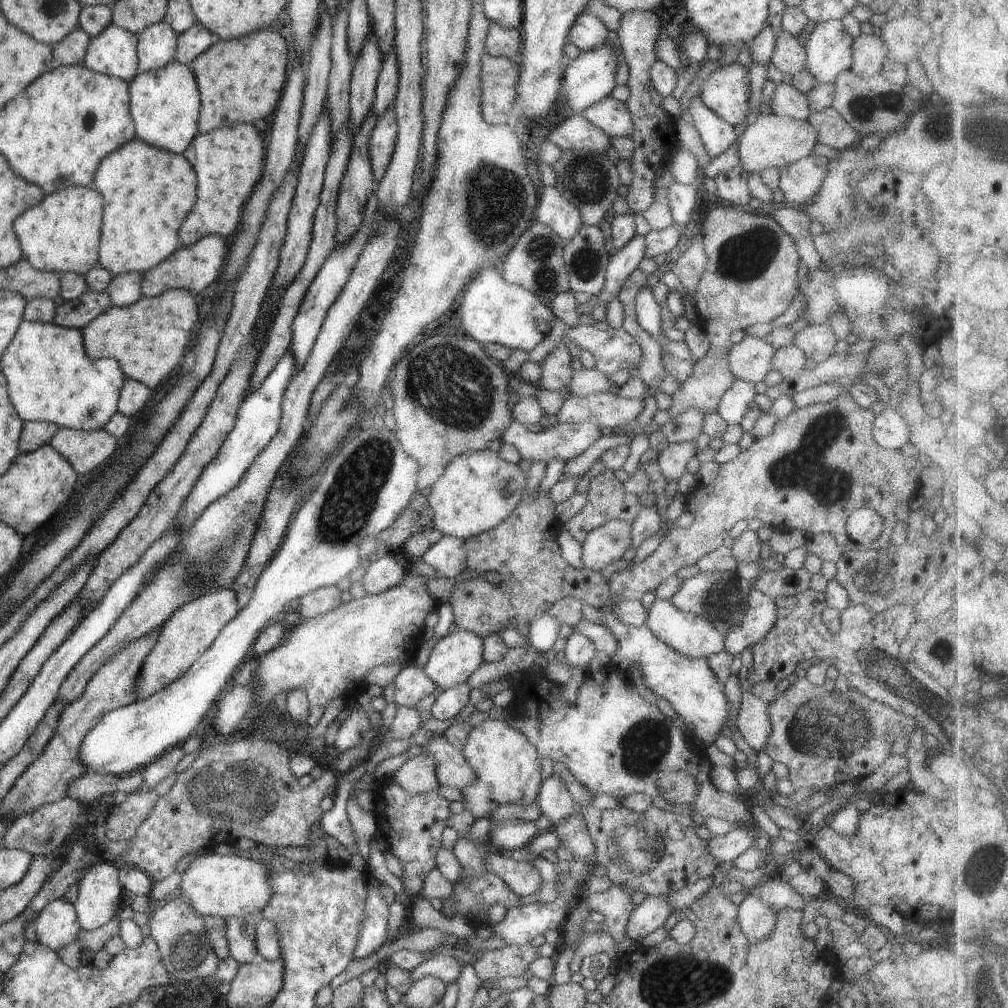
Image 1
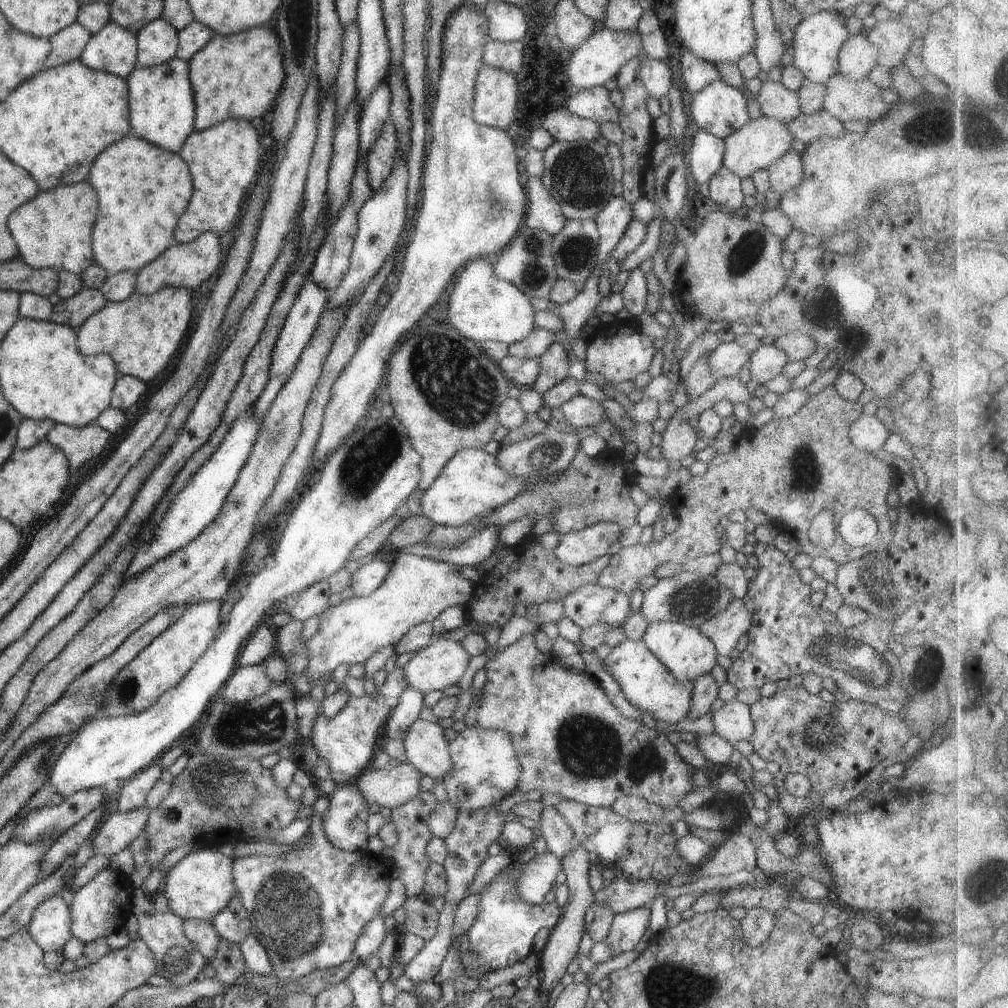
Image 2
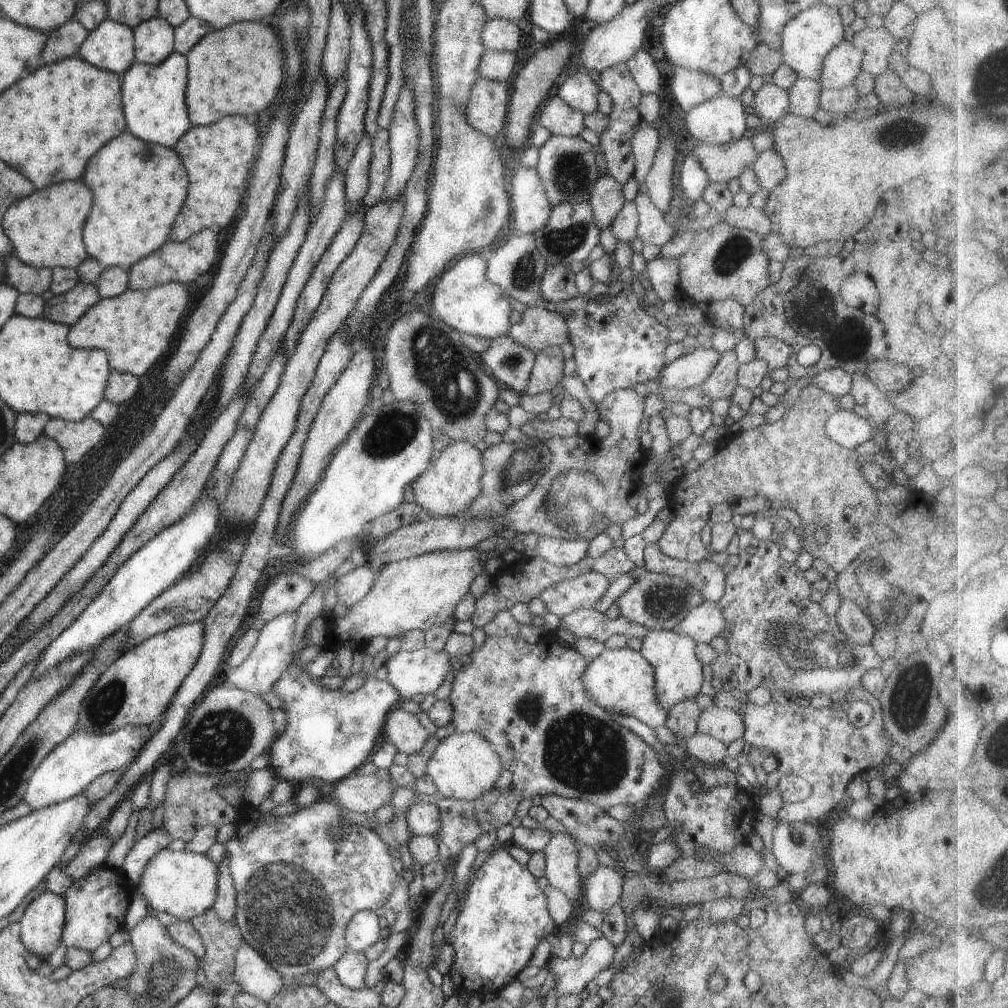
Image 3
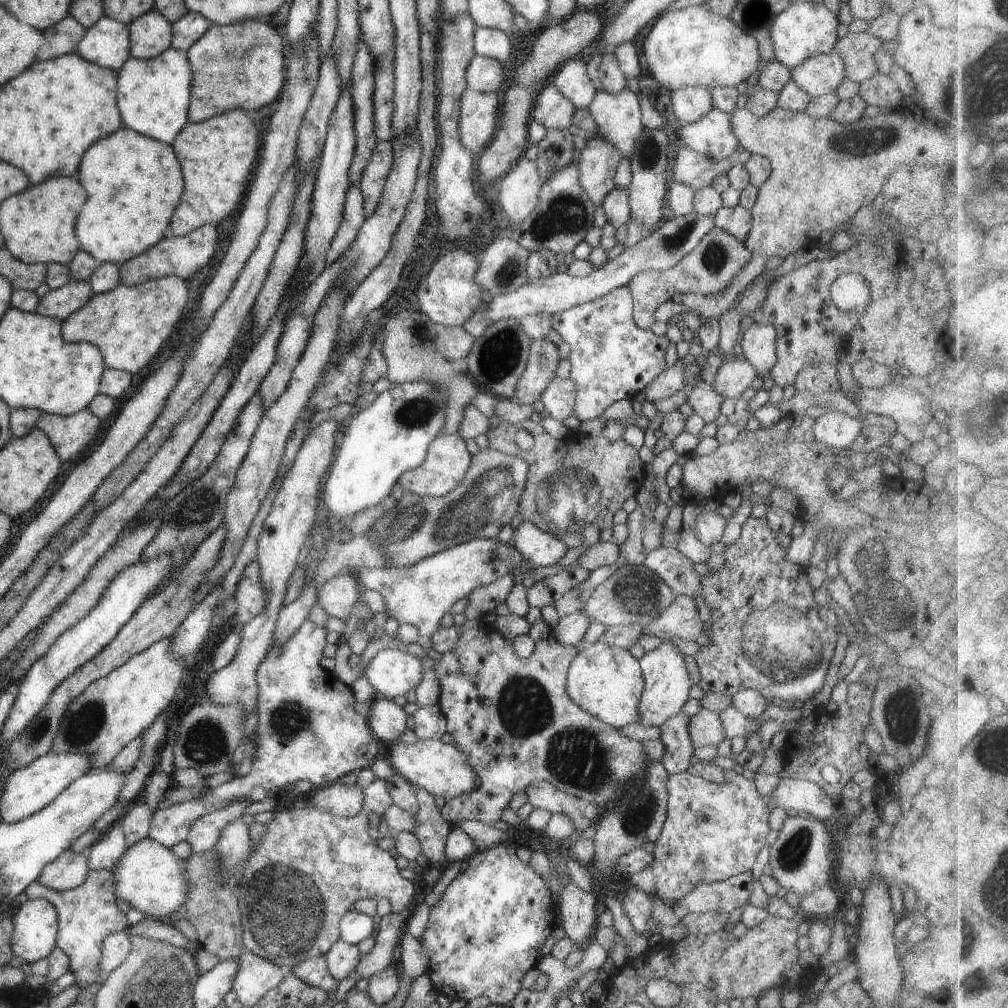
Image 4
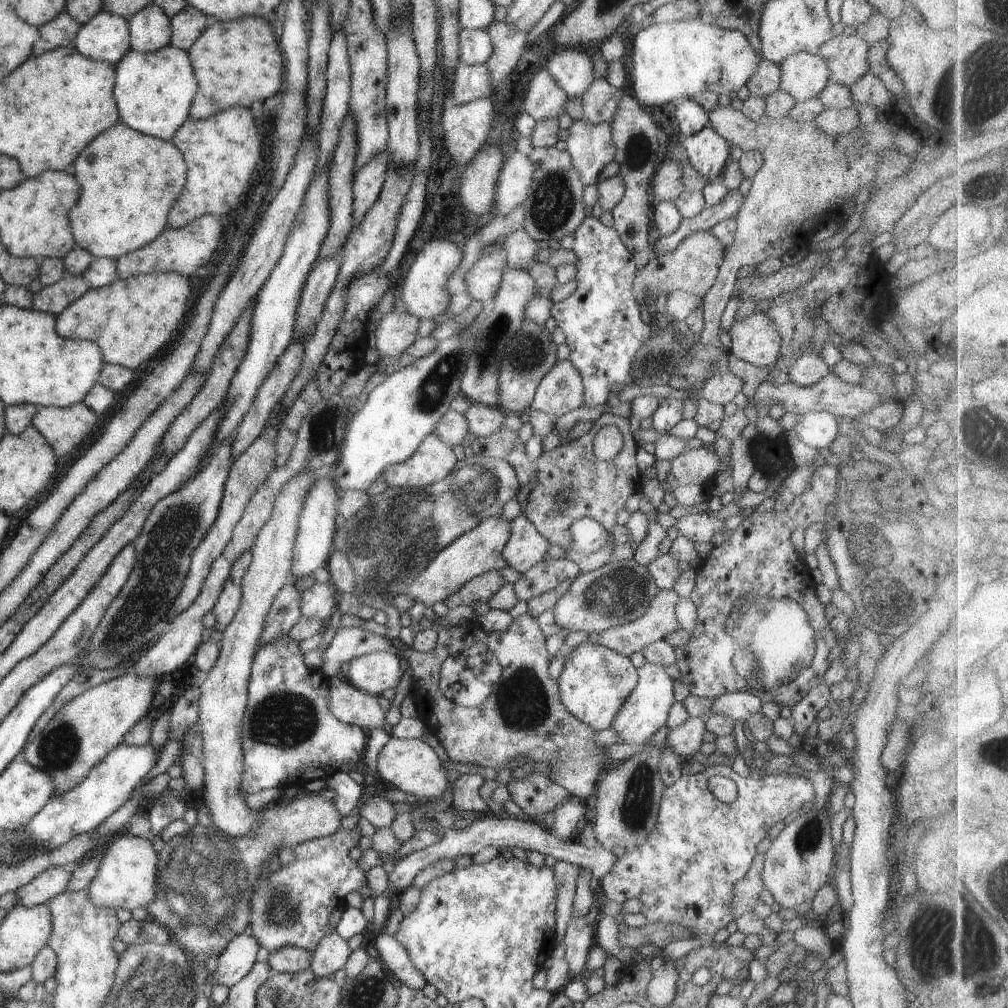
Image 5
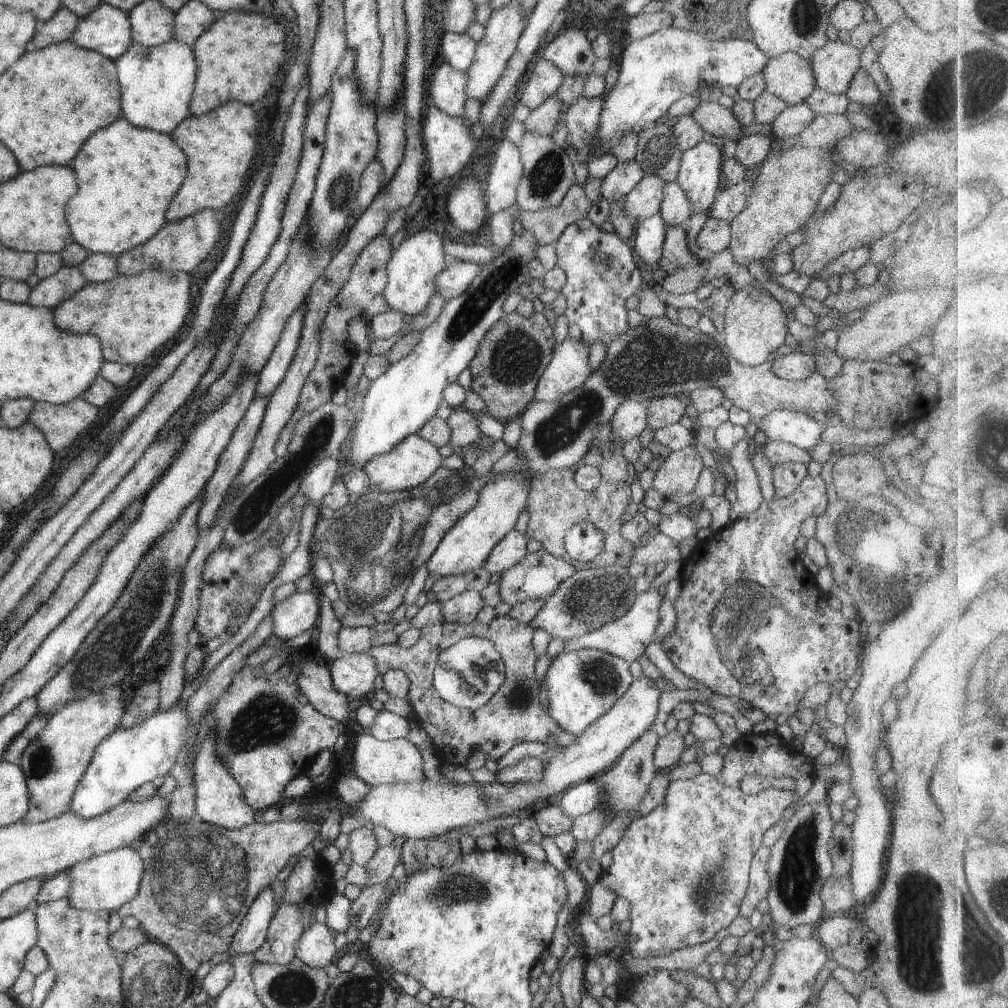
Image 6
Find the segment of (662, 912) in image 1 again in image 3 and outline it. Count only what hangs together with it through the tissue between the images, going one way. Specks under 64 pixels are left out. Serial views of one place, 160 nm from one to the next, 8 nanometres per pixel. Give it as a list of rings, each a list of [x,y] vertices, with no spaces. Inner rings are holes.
[[[602,936],[587,945],[580,958],[551,957],[547,967],[556,978],[556,984],[551,990],[558,997],[579,995],[590,982],[594,982],[594,978],[602,970],[613,967],[616,951],[617,949]]]

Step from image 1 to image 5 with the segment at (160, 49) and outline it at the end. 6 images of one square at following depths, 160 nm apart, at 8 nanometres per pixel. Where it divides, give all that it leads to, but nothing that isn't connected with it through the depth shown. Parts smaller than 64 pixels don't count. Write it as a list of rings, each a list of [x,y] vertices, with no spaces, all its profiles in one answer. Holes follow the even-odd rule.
[[[153,2],[129,19],[133,47],[138,52],[154,52],[171,44],[171,18]]]

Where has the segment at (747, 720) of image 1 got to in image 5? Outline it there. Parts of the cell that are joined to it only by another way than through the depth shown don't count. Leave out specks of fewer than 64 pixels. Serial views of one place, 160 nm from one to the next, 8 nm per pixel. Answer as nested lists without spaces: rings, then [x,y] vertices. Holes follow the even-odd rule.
[[[688,717],[677,727],[672,727],[667,735],[667,746],[670,747],[682,760],[693,758],[701,750],[704,742],[702,736],[707,731],[705,720],[702,717]]]

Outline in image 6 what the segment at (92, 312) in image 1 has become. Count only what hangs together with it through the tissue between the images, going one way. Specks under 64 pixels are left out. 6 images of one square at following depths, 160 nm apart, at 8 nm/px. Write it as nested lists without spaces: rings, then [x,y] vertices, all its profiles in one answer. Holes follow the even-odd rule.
[[[64,265],[58,272],[39,280],[38,284],[31,288],[27,303],[34,307],[55,309],[76,295],[87,282],[79,267]]]

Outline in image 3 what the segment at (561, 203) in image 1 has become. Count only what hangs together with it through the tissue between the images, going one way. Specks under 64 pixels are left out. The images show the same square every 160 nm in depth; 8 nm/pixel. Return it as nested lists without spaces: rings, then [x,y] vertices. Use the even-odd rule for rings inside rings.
[[[519,167],[508,184],[507,192],[511,197],[512,231],[533,233],[546,224],[552,204],[536,168]]]

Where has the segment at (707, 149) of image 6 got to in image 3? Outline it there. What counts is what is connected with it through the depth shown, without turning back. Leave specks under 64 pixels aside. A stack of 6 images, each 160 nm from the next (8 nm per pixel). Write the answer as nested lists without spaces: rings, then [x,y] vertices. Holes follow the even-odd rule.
[[[720,93],[686,113],[686,130],[698,142],[725,145],[747,135],[745,106],[740,99]]]

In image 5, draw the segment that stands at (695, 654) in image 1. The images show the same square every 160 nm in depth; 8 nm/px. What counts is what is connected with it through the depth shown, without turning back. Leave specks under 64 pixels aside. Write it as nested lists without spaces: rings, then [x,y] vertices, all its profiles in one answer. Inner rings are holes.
[[[646,662],[638,670],[638,682],[636,688],[618,709],[612,724],[608,730],[612,729],[618,736],[619,742],[628,744],[642,745],[654,734],[661,726],[664,726],[668,718],[668,712],[674,700],[674,681],[665,671],[665,665]]]

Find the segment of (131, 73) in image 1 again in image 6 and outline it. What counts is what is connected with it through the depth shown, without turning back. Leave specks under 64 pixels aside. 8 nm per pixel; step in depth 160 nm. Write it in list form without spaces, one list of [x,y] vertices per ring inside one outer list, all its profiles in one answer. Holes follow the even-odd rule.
[[[101,3],[86,18],[80,20],[72,41],[85,49],[102,53],[117,60],[129,50],[133,36],[126,12],[113,5]]]

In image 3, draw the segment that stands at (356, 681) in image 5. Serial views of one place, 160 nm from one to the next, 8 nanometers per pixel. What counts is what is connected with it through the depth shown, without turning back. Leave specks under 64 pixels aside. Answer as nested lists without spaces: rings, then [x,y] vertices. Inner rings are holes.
[[[424,646],[415,651],[399,649],[394,655],[383,658],[382,666],[386,667],[387,679],[400,696],[410,700],[416,694],[433,694],[440,687],[451,666],[450,656],[444,650],[435,651]]]

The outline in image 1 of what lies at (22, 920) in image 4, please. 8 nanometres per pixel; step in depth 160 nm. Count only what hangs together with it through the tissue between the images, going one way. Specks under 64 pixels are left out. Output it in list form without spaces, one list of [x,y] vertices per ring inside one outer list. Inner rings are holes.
[[[64,899],[50,902],[38,914],[34,930],[38,942],[53,952],[58,952],[67,944],[78,940],[78,934],[83,931],[77,910]]]

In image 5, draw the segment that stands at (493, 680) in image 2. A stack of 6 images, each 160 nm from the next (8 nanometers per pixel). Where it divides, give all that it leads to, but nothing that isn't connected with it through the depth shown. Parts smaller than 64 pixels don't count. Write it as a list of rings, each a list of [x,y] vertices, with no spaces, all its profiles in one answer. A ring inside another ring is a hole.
[[[526,614],[520,615],[519,617],[513,618],[513,621],[510,623],[510,626],[508,626],[508,628],[506,628],[506,630],[503,630],[503,631],[486,632],[484,629],[480,629],[480,626],[478,626],[478,623],[472,622],[468,625],[460,624],[460,626],[442,627],[441,629],[437,630],[437,633],[438,633],[437,643],[428,652],[423,653],[423,652],[414,650],[412,647],[403,651],[398,650],[394,647],[394,644],[392,644],[392,641],[389,636],[379,635],[378,633],[372,633],[370,631],[367,631],[366,629],[362,629],[358,627],[342,628],[338,626],[336,634],[333,637],[332,642],[330,642],[330,645],[325,650],[325,653],[323,654],[323,673],[327,675],[328,677],[334,677],[340,673],[341,664],[344,664],[344,662],[350,662],[351,660],[354,660],[355,658],[358,658],[359,656],[365,655],[366,653],[387,652],[390,654],[398,655],[400,656],[401,659],[404,658],[404,660],[408,662],[409,667],[412,669],[413,682],[411,686],[410,696],[412,699],[416,701],[418,718],[420,718],[421,721],[425,724],[425,726],[428,727],[428,730],[430,730],[431,734],[434,736],[434,739],[436,739],[437,742],[441,743],[441,745],[445,749],[445,754],[448,755],[448,758],[451,758],[454,762],[461,762],[462,764],[475,764],[477,766],[484,766],[484,767],[492,766],[492,768],[495,768],[496,770],[500,770],[501,768],[506,766],[506,763],[510,762],[510,760],[514,760],[514,758],[520,759],[520,757],[522,757],[524,761],[534,760],[536,762],[536,765],[544,764],[548,766],[549,764],[551,764],[552,772],[551,772],[550,778],[555,783],[558,783],[560,786],[563,786],[569,792],[570,796],[578,797],[579,799],[586,801],[590,795],[595,794],[598,780],[610,768],[606,764],[603,764],[602,758],[599,758],[597,756],[597,754],[599,753],[599,748],[601,748],[603,751],[604,747],[597,747],[596,743],[593,742],[593,734],[596,731],[593,728],[590,728],[590,725],[584,724],[583,722],[576,720],[574,716],[572,716],[566,710],[566,707],[562,704],[562,701],[560,700],[560,693],[559,693],[557,680],[552,679],[550,677],[550,674],[548,673],[550,656],[548,654],[548,651],[545,645],[546,639],[544,637],[544,634],[542,633],[542,630],[538,628],[537,619],[532,618],[531,616],[528,616]],[[478,641],[486,642],[486,644],[488,645],[488,648],[492,651],[492,654],[494,654],[494,656],[496,656],[496,658],[499,660],[499,663],[502,665],[502,668],[503,668],[502,676],[500,677],[500,680],[497,682],[496,686],[494,687],[492,694],[490,694],[490,696],[480,706],[463,707],[463,706],[454,704],[454,702],[442,696],[442,693],[440,692],[440,689],[439,689],[441,664],[444,662],[444,659],[447,656],[450,656],[451,654],[456,654],[457,652],[464,650],[464,648],[468,648],[468,646],[470,646],[473,642],[478,642]]]

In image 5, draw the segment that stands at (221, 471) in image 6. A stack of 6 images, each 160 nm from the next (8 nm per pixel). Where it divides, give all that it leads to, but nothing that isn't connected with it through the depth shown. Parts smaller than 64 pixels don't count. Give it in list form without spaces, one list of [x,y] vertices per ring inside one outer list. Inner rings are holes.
[[[305,339],[292,342],[286,352],[278,359],[277,365],[270,371],[268,378],[260,385],[250,410],[248,410],[244,415],[244,418],[239,422],[239,425],[236,427],[235,434],[233,435],[233,439],[231,440],[232,460],[238,458],[267,427],[271,412],[275,408],[276,404],[283,400],[290,383],[294,380],[294,377],[298,372],[300,372],[304,358],[304,344],[306,344]]]

